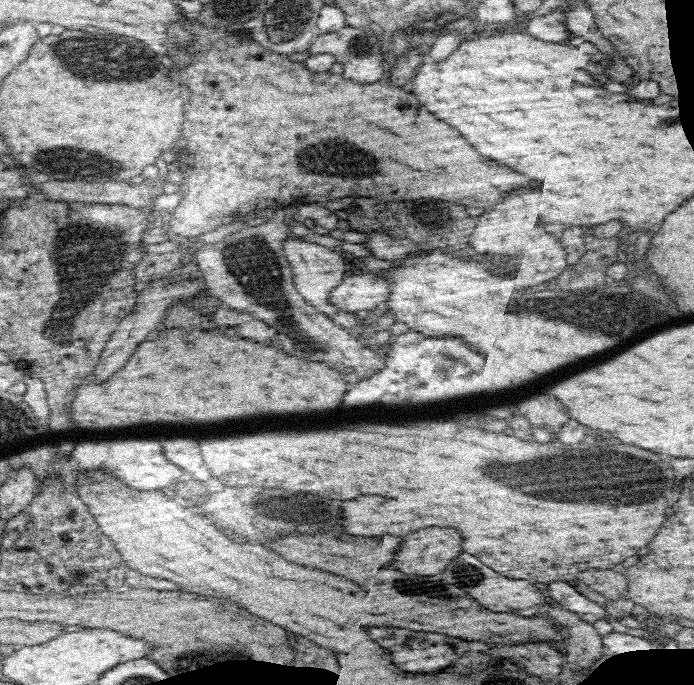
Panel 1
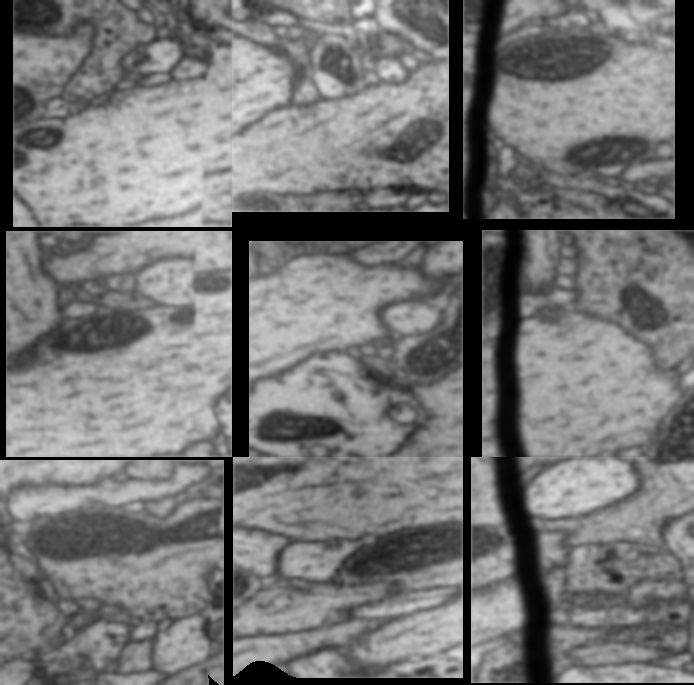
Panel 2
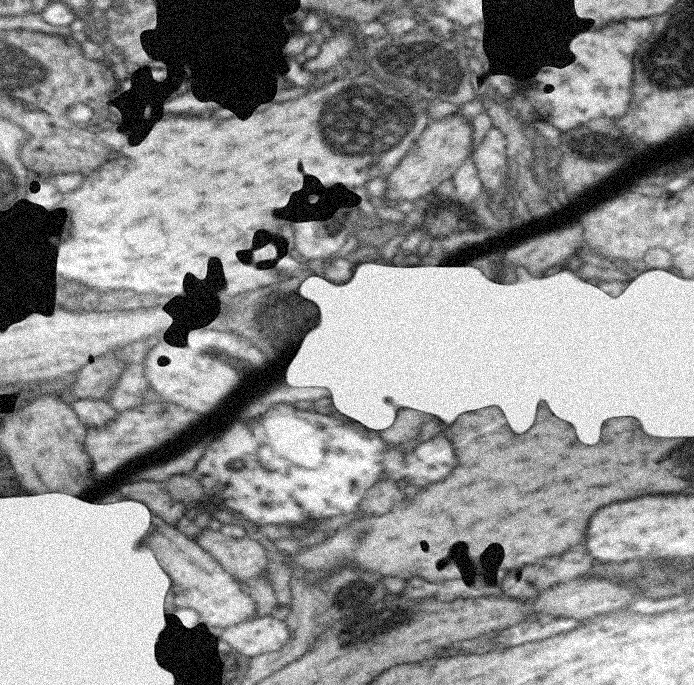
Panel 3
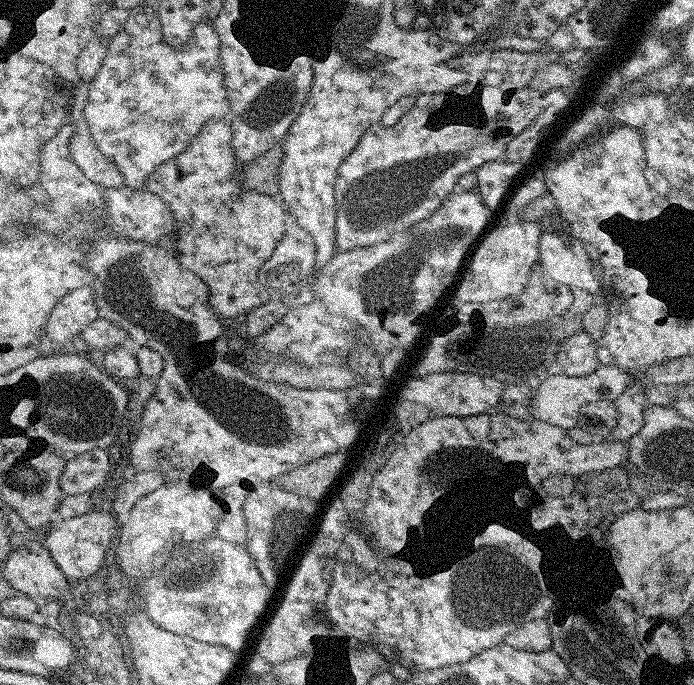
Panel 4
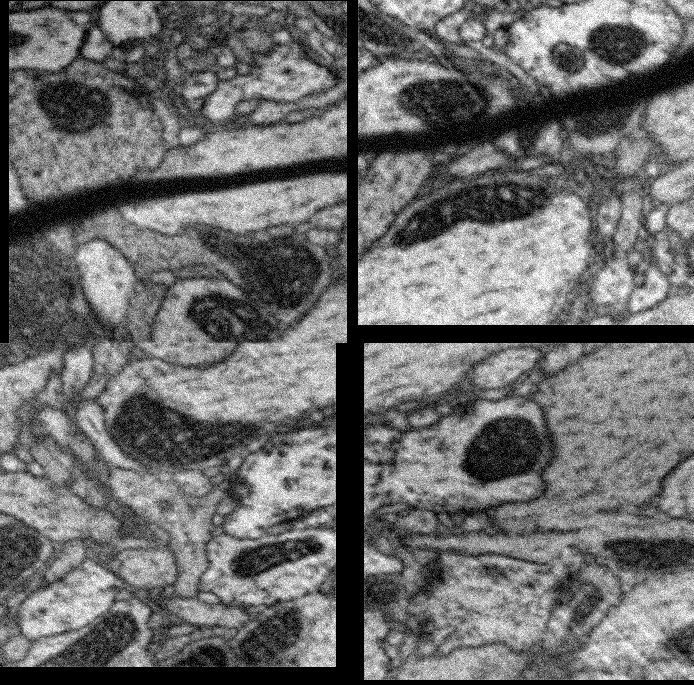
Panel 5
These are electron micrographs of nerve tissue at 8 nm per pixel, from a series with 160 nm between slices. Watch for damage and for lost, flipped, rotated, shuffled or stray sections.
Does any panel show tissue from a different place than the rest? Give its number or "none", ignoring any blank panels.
4

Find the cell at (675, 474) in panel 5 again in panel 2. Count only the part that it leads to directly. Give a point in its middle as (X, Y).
(580, 486)

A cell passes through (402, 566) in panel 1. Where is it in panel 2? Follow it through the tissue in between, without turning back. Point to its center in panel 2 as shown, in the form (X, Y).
(256, 552)

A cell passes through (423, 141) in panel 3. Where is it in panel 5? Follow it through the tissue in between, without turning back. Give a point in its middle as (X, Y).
(398, 175)

